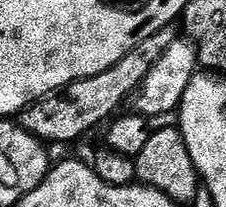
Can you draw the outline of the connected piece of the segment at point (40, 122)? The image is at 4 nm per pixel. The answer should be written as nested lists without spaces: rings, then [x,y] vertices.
[[[177,25],[160,28],[160,32],[148,36],[148,40],[144,40],[136,49],[128,52],[128,56],[112,64],[112,68],[79,82],[71,82],[65,90],[41,98],[40,101],[26,107],[20,115],[20,125],[29,134],[39,138],[43,144],[74,142],[77,138],[84,137],[89,130],[109,123],[123,109],[121,106],[131,101],[134,93],[142,87],[142,81],[146,79],[148,72],[152,72],[156,60],[160,60],[160,56],[164,56],[164,52],[168,52],[171,44],[179,41],[179,38],[180,30]]]

